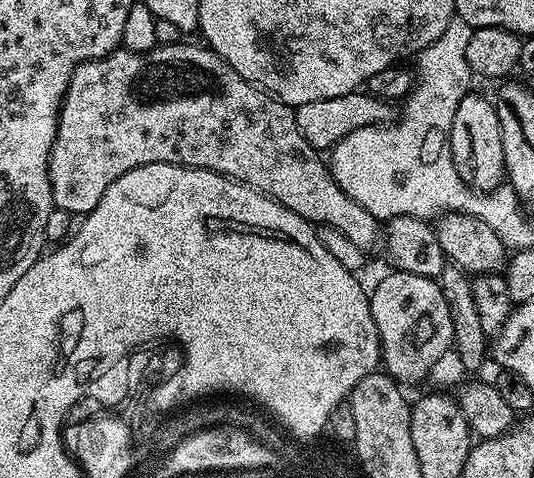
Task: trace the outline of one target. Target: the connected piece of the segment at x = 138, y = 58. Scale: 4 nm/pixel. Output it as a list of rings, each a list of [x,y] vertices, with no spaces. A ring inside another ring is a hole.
[[[157,45],[155,50],[151,50],[145,55],[118,48],[113,54],[107,54],[105,58],[95,58],[89,62],[81,62],[77,66],[75,72],[70,76],[68,87],[64,93],[64,100],[60,104],[60,115],[56,121],[54,144],[48,157],[48,179],[50,180],[52,201],[55,209],[64,210],[69,216],[76,216],[76,214],[86,216],[95,208],[98,200],[102,200],[106,188],[110,188],[110,184],[114,180],[118,180],[118,176],[122,176],[139,166],[165,162],[166,164],[186,166],[194,170],[209,170],[215,174],[226,176],[232,179],[233,182],[240,182],[243,186],[249,186],[252,190],[258,191],[259,194],[264,194],[267,198],[274,199],[278,204],[290,208],[290,212],[302,216],[307,222],[338,231],[338,233],[350,240],[351,244],[354,244],[356,248],[363,252],[369,252],[375,246],[379,247],[382,242],[381,219],[370,216],[370,212],[363,210],[357,202],[350,200],[350,196],[346,196],[346,192],[342,192],[342,188],[334,180],[331,169],[326,165],[325,159],[324,162],[320,159],[323,158],[321,151],[315,150],[302,136],[302,132],[298,132],[295,109],[287,106],[285,102],[279,102],[277,98],[273,98],[271,94],[261,90],[260,87],[253,86],[251,82],[246,81],[242,76],[238,76],[238,72],[234,72],[230,68],[230,64],[223,62],[214,51],[208,49],[207,45],[184,45]]]

